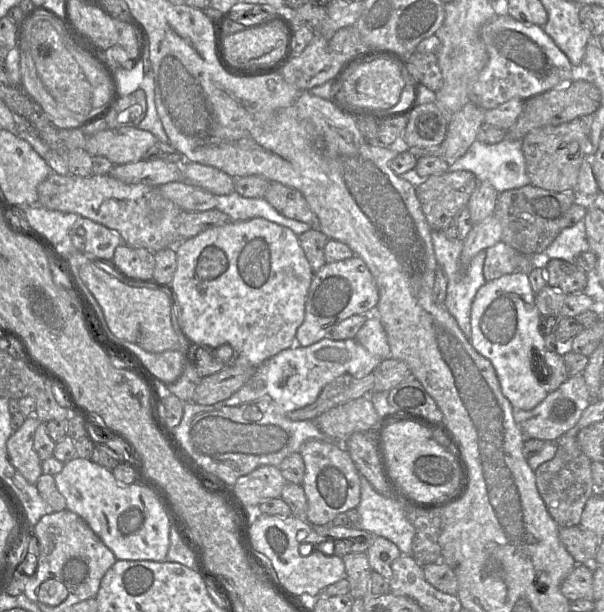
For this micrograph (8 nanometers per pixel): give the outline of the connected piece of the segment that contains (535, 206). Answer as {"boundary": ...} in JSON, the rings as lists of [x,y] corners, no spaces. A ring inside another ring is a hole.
{"boundary":[[[529,184],[499,193],[494,214],[501,224],[501,242],[526,257],[544,258],[545,250],[568,226],[568,211],[574,204],[574,192],[554,192]]]}

